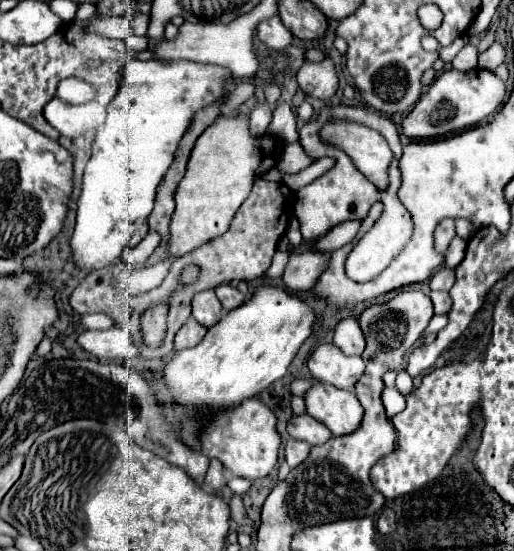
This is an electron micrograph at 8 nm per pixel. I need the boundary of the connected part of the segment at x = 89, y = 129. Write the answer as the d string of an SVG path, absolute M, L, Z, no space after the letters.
M55 96L45 104L43 116L61 134L65 134L69 138L81 137L81 143L78 144L78 148L80 148L78 150L81 152L80 160L87 164L91 156L95 134L99 126L105 124L106 107L99 102L69 104L69 102L61 100L59 96Z

